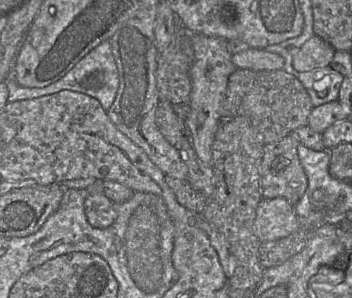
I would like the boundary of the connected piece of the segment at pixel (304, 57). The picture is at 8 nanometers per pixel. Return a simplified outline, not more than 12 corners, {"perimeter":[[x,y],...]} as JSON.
{"perimeter":[[314,35],[293,57],[298,72],[329,66],[336,50]]}

